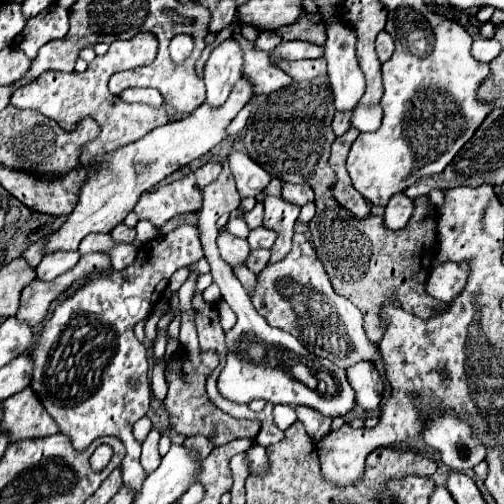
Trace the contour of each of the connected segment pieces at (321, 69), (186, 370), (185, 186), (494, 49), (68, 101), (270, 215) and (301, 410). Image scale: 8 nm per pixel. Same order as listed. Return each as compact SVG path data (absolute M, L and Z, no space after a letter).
M276 58L276 64L280 68L284 68L284 72L288 72L296 82L300 80L312 80L318 76L326 74L326 60L318 58L318 60L284 60L284 58Z
M213 350L202 352L202 364L198 370L192 370L190 360L186 358L186 354L180 354L176 360L166 364L166 380L168 380L168 396L164 398L164 410L170 416L172 428L190 438L190 436L206 436L214 446L222 446L228 444L236 438L254 438L260 422L258 420L236 420L228 414L224 414L222 410L218 410L206 396L206 376L212 372L219 364L219 356Z
M206 162L204 166L192 170L190 174L186 174L184 178L180 180L174 180L170 184L164 184L164 186L158 186L150 192L144 192L140 196L137 204L134 207L134 212L137 214L140 220L150 220L154 226L162 226L164 222L168 222L172 216L176 214L182 214L182 212L194 212L194 210L200 210L200 204L202 204L202 190L204 186L208 186L212 180L216 180L222 172L222 166L220 164L214 164L214 162Z
M478 38L472 44L472 56L480 62L490 62L492 58L496 58L498 52L500 52L500 44L494 38L490 38L490 40Z
M140 32L132 40L116 40L112 42L108 54L98 56L92 64L88 64L86 72L44 72L30 84L18 88L12 94L12 104L18 108L32 108L42 112L44 116L58 120L58 124L66 130L72 130L78 120L92 116L100 124L100 138L86 146L82 158L90 158L92 154L108 154L124 144L136 142L154 128L172 122L166 108L152 108L146 104L128 104L122 98L108 92L108 80L114 72L129 70L138 66L149 65L156 56L156 38L150 32Z
M266 196L264 198L262 226L278 232L278 240L272 246L272 258L270 258L268 264L274 264L276 260L282 260L290 252L298 212L300 212L298 206L292 206L282 198L276 198L276 196Z
M296 406L296 414L298 414L298 420L306 426L306 432L316 442L330 432L330 422L332 420L328 416L322 416L318 410L308 408L308 406Z

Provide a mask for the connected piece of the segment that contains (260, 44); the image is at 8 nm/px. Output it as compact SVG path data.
M262 30L262 32L258 34L258 38L254 40L254 46L260 48L260 50L266 50L266 52L272 52L280 42L282 42L282 40L280 40L276 34L272 34L272 32L268 32L268 30Z

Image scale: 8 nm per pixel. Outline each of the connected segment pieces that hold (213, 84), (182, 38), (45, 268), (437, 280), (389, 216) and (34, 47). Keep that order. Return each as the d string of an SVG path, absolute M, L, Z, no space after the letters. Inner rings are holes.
M226 38L220 42L208 56L204 66L204 84L206 84L206 102L210 106L220 106L232 92L232 86L242 76L242 48L236 38Z
M178 34L170 40L170 58L176 64L182 64L194 50L194 38L188 34Z
M52 252L42 258L42 262L36 266L36 276L42 280L54 280L56 276L72 270L78 262L78 252Z
M440 264L434 266L428 282L426 282L426 292L436 298L436 300L452 300L458 296L466 284L468 276L468 266L466 264Z
M400 192L390 198L386 212L384 212L384 224L392 230L404 228L410 220L412 212L414 212L414 200L410 196L406 196L404 192Z
M46 8L30 20L30 24L14 38L14 47L24 50L30 58L36 58L38 50L56 38L64 38L68 32L68 12L64 8Z

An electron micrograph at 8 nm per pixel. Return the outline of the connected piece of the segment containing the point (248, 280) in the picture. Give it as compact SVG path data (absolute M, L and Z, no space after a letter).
M240 265L234 268L234 274L242 283L243 287L246 289L248 295L250 296L257 283L257 275L252 271L249 271L247 267L242 267Z

